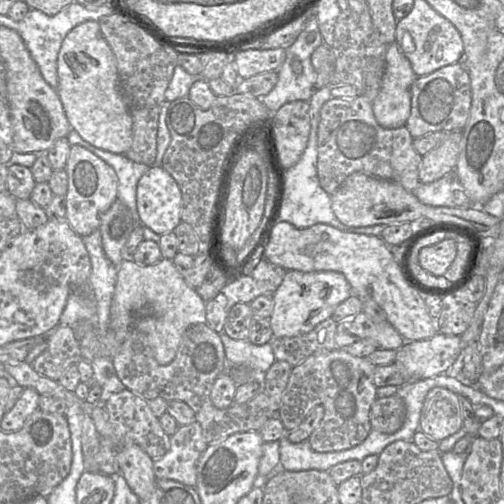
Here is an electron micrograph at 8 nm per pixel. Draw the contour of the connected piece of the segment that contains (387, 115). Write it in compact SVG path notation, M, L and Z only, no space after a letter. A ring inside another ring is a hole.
M396 42L388 45L378 95L372 102L376 121L386 129L406 125L411 111L411 86L417 78Z

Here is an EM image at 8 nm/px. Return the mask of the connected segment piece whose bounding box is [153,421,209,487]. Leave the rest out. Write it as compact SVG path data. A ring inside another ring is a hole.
M197 421L179 426L177 431L170 436L169 450L160 459L153 460L156 479L175 480L195 487L197 482L197 463L208 445L202 427Z

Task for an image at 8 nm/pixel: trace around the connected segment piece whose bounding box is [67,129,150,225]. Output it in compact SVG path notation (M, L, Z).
M74 129L70 130L67 139L71 146L79 145L86 148L114 169L118 177L117 199L123 202L130 210L136 225L141 224L136 207L136 190L139 179L148 171L150 166L134 162L124 154L114 154L96 148L83 140Z

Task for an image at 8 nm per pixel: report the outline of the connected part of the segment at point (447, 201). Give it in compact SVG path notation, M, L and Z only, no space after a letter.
M453 171L434 182L420 183L413 194L425 205L453 207L453 191L457 187L459 185Z

